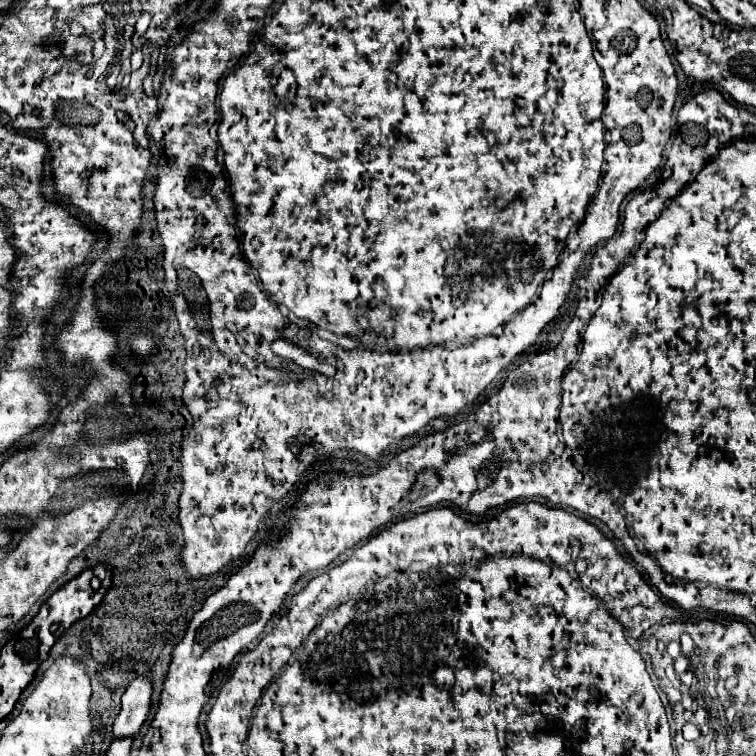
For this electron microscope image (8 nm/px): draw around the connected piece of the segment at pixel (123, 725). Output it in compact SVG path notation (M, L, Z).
M137 676L129 684L129 688L123 694L123 708L113 724L115 738L133 736L139 732L151 708L151 694L153 694L151 676Z

